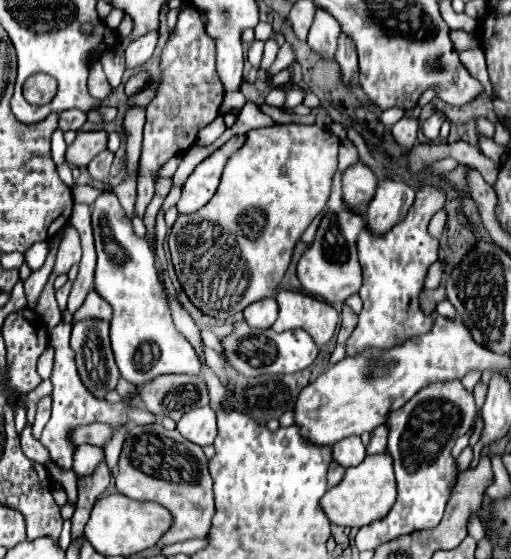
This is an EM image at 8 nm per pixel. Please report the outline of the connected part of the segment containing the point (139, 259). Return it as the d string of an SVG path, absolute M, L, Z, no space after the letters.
M115 193L99 195L93 203L91 217L97 247L93 289L113 307L109 339L121 377L133 385L141 385L165 373L197 375L201 369L199 355L173 325L169 305L159 283L155 255L149 243L135 235L131 219L123 213Z

